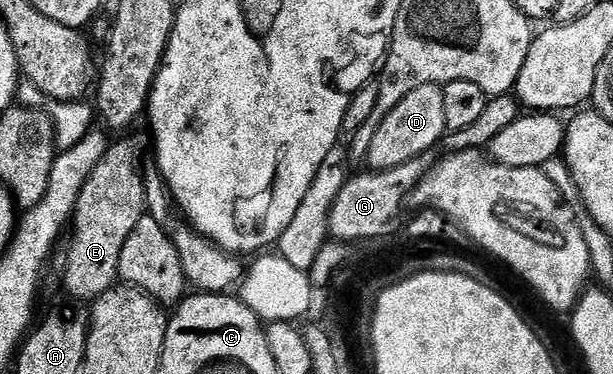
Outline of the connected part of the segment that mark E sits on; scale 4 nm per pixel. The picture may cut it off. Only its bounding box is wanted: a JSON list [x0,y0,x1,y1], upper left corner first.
[64,137,150,303]

